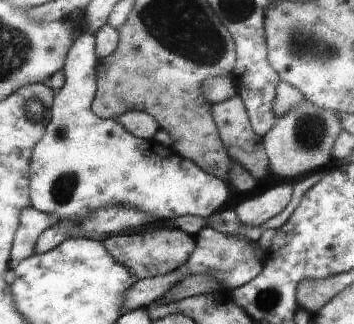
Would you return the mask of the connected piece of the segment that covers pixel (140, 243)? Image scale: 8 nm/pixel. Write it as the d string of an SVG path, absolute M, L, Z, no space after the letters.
M165 227L162 229L143 231L105 237L101 240L104 247L112 253L115 261L120 261L128 271L138 279L167 275L180 266L185 266L189 256L195 251L195 236L191 236L182 229Z

